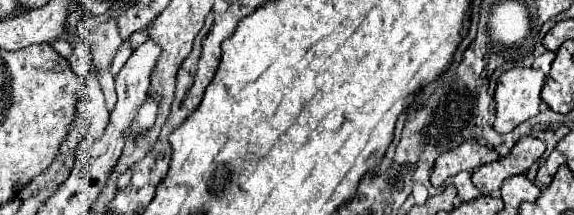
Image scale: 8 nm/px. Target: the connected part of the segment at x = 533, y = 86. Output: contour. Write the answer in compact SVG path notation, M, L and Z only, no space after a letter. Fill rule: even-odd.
M532 67L510 69L500 75L496 87L496 121L498 133L510 133L520 123L532 119L540 111L540 89L546 75Z

